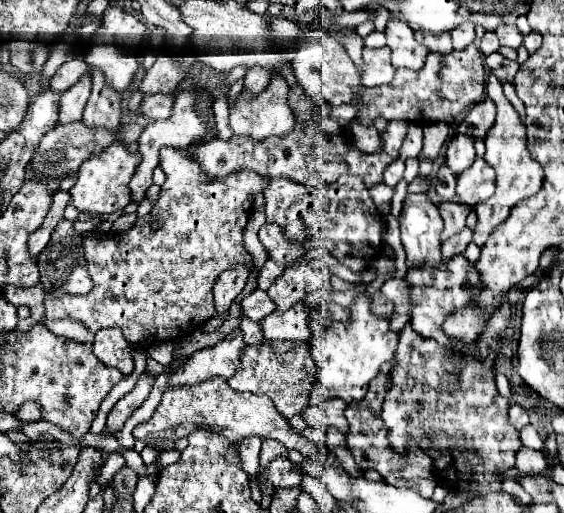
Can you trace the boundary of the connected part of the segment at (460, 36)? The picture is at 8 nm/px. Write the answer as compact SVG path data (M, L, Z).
M462 23L462 25L458 25L458 27L456 27L454 31L450 31L450 33L452 33L452 43L454 43L454 49L456 49L456 51L462 51L462 47L474 43L474 39L476 39L476 35L474 35L474 25L472 25L472 23Z

